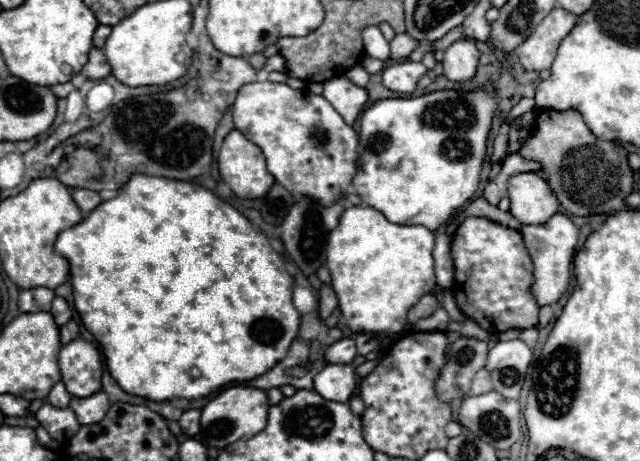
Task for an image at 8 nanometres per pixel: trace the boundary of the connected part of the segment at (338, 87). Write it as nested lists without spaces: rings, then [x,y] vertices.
[[[346,75],[324,81],[322,95],[344,117],[344,121],[348,125],[352,125],[356,121],[356,117],[364,111],[364,105],[368,101],[368,91],[364,87],[354,85]]]

